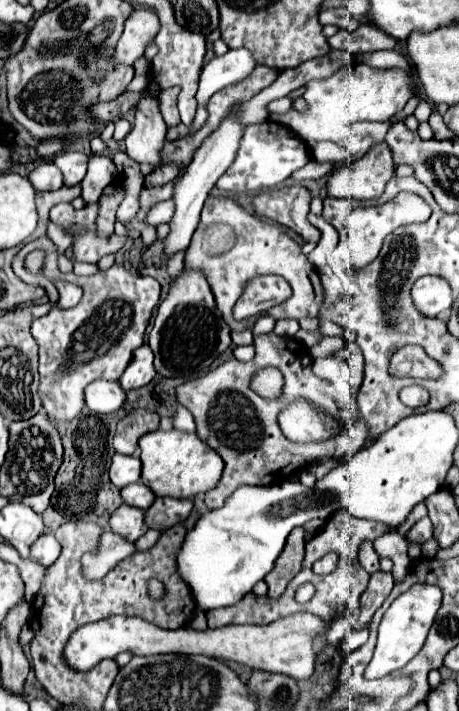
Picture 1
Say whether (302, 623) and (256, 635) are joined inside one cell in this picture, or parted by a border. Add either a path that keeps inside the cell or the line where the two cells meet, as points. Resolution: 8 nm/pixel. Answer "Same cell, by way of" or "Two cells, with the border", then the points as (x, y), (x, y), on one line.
Same cell, by way of (279, 632)

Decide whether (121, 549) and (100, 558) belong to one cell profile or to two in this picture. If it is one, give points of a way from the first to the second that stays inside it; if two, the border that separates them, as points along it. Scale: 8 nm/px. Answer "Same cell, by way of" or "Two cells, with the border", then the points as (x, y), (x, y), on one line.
Same cell, by way of (111, 554)

